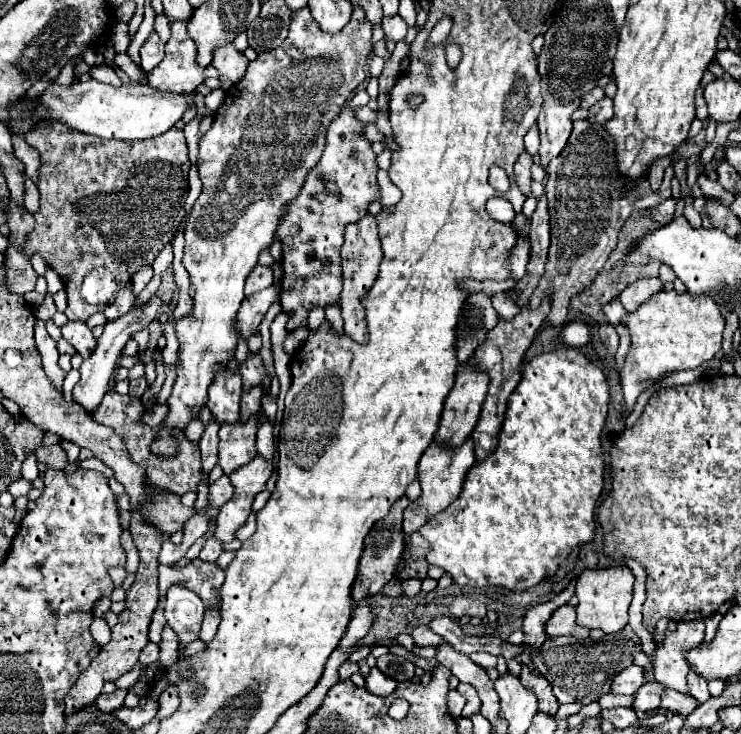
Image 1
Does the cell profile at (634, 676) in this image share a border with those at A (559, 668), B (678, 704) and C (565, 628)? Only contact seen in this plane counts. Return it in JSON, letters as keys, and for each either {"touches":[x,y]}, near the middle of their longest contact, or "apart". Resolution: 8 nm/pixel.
{"A":{"touches":[617,674]},"B":"apart","C":"apart"}

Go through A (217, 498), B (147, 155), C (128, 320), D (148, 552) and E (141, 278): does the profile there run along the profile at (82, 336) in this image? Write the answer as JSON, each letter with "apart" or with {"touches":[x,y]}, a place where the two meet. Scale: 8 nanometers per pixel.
{"A":"apart","B":{"touches":[77,320]},"C":{"touches":[92,351]},"D":"apart","E":"apart"}

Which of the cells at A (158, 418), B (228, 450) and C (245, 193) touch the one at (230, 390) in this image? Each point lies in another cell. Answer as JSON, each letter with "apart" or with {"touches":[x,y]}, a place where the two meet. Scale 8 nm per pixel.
{"A":"apart","B":{"touches":[229,423]},"C":{"touches":[212,382]}}

